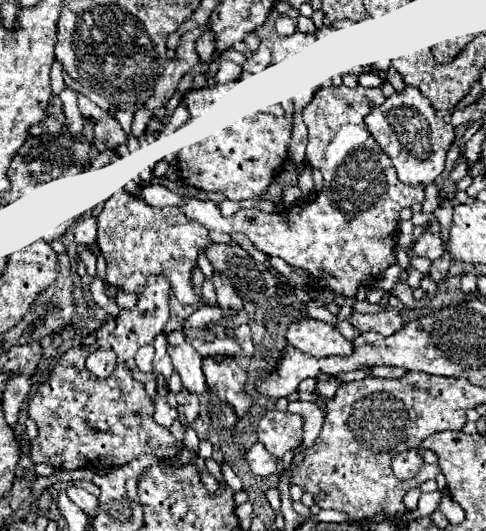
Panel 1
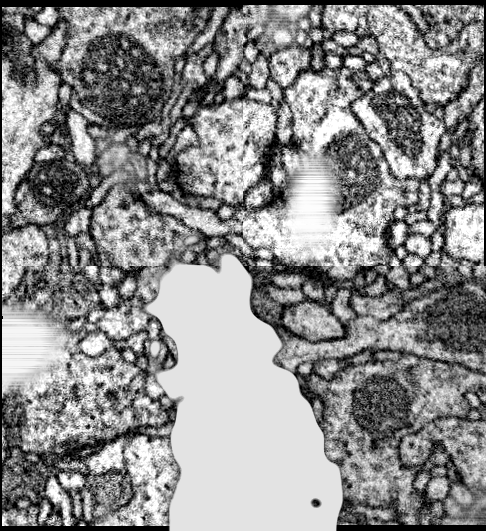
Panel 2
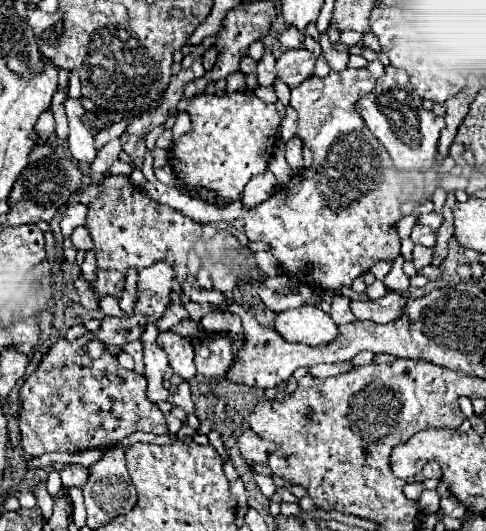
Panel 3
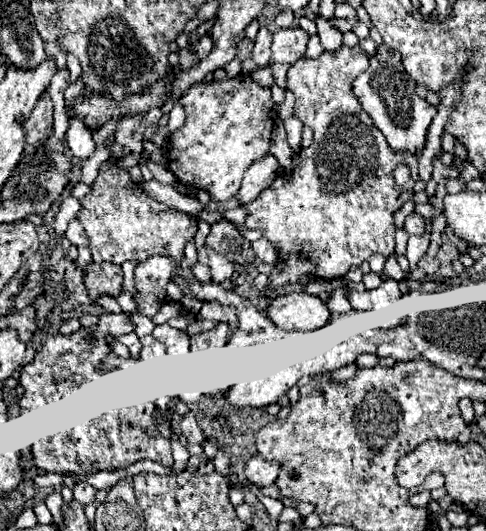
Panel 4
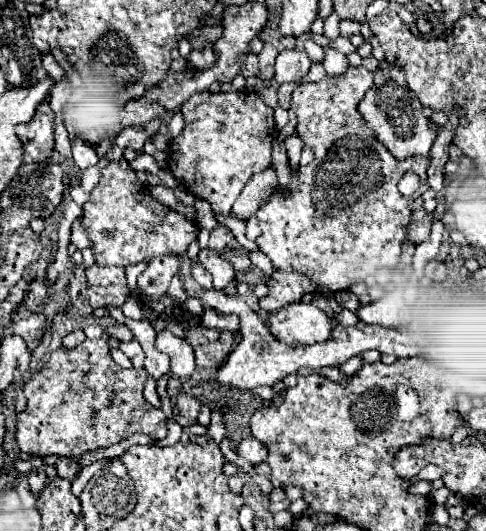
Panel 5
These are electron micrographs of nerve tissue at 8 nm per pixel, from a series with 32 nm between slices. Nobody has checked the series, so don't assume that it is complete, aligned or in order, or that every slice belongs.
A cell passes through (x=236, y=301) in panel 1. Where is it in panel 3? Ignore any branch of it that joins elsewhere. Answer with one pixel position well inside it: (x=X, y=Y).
(x=224, y=281)

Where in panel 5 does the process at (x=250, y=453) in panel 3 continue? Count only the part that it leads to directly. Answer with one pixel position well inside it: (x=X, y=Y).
(x=255, y=452)

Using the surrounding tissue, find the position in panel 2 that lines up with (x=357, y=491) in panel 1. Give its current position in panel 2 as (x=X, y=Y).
(x=365, y=477)

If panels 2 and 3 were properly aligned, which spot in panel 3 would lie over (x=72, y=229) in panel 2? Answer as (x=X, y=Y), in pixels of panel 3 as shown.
(x=70, y=225)

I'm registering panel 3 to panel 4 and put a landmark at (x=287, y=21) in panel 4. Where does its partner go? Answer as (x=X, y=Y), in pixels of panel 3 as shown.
(x=292, y=42)

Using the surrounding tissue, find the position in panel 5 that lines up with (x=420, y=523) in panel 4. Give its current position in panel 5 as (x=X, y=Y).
(x=416, y=513)

